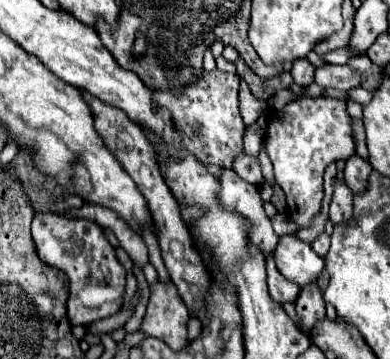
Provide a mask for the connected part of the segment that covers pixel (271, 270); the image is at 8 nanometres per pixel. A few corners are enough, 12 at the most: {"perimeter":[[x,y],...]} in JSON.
{"perimeter":[[267,257],[269,295],[277,303],[295,301],[301,287],[287,281]]}

